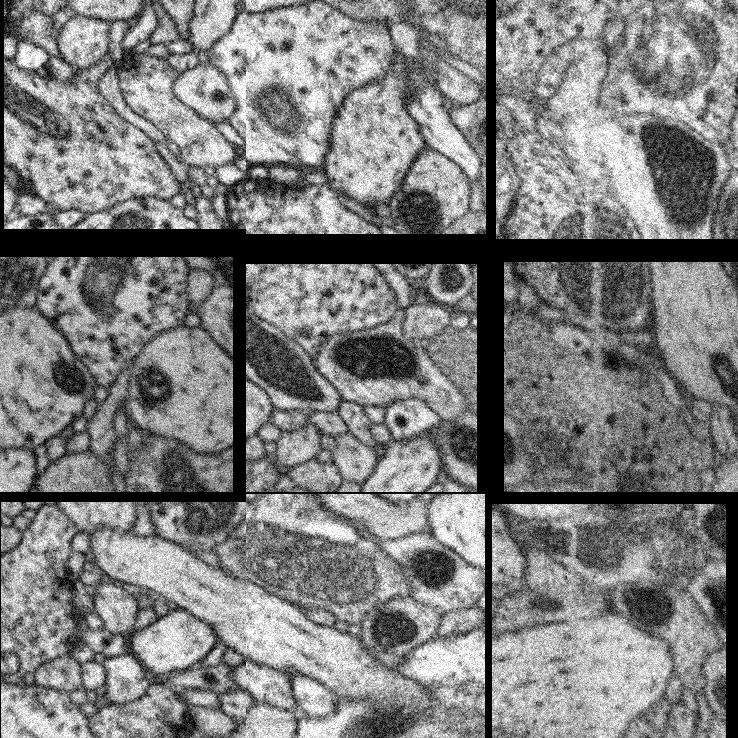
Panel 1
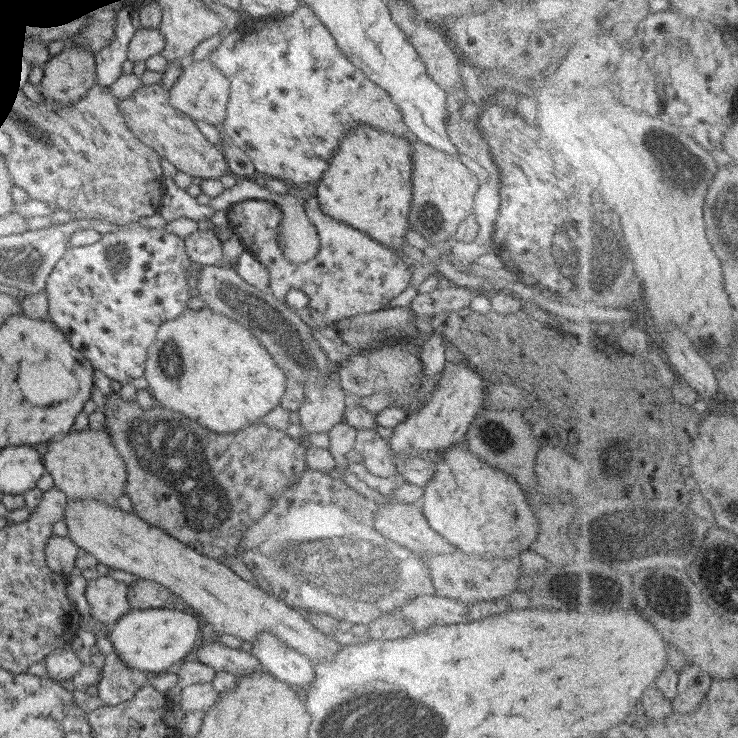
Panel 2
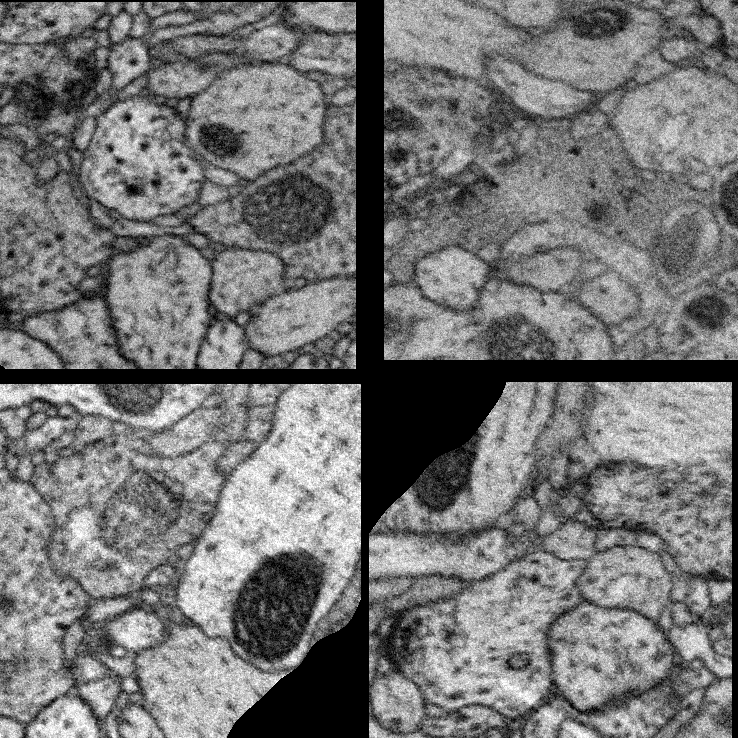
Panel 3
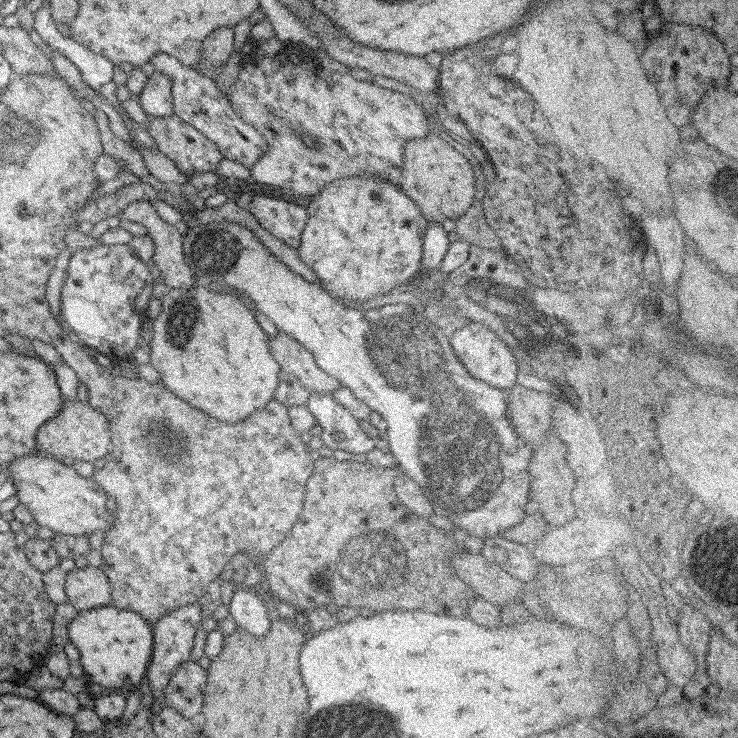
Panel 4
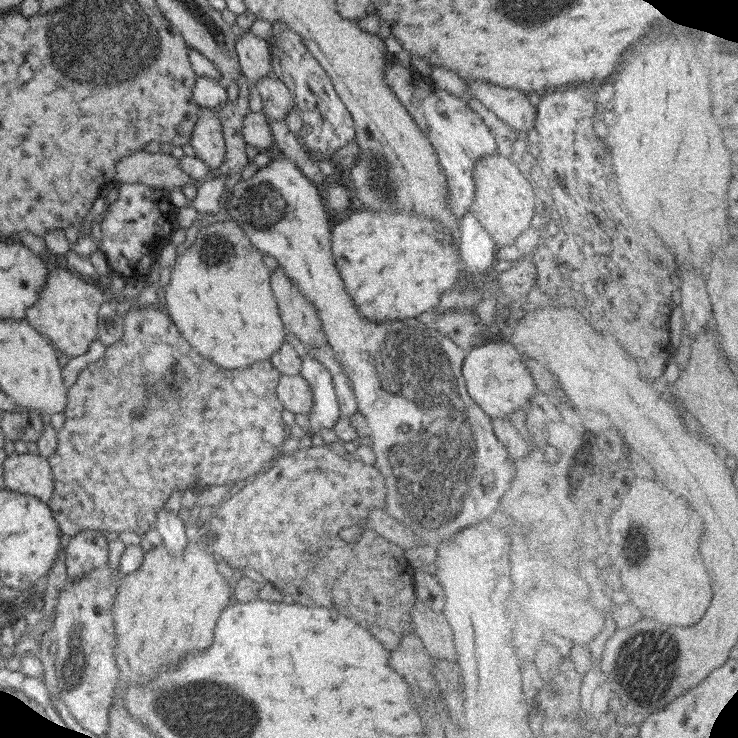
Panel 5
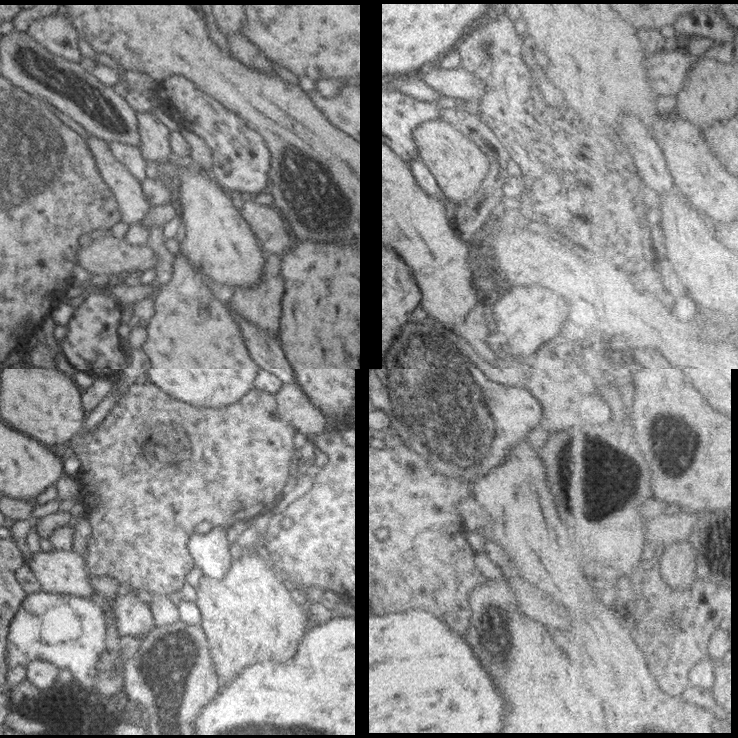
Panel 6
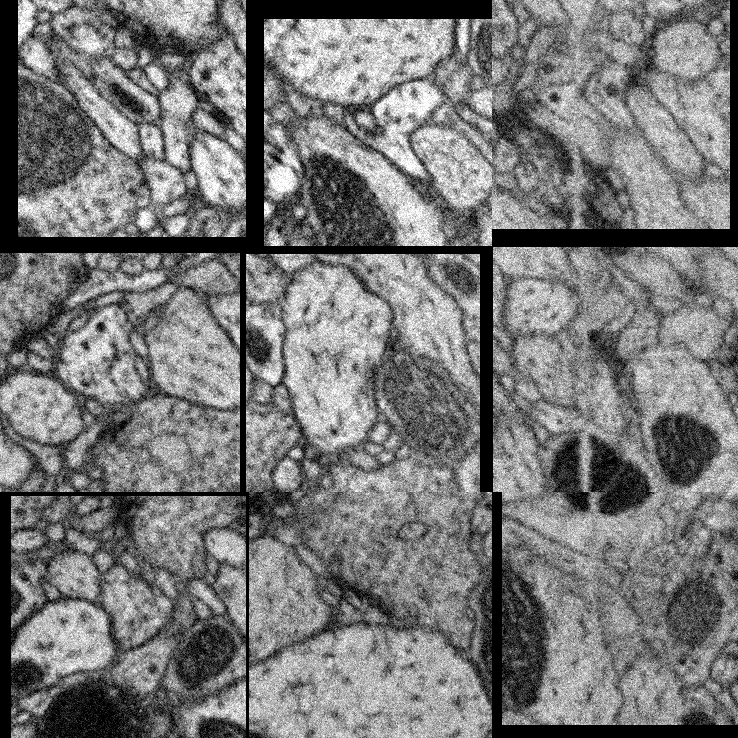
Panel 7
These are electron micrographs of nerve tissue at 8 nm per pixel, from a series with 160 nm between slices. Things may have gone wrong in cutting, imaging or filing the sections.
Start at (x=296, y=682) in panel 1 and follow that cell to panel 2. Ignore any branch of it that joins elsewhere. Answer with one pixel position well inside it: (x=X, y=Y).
(x=288, y=665)

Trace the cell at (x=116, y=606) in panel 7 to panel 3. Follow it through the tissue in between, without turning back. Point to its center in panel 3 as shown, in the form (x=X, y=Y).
(x=101, y=696)

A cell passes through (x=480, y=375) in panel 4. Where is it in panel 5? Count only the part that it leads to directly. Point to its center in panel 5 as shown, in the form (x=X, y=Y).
(x=493, y=376)

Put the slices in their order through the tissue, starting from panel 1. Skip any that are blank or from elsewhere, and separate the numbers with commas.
1, 2, 3, 4, 5, 6, 7

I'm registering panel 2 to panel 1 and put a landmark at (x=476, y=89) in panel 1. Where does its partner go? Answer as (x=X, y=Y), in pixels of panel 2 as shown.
(x=482, y=102)

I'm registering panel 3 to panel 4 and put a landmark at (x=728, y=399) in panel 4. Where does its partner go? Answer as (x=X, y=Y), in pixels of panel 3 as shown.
(x=627, y=94)

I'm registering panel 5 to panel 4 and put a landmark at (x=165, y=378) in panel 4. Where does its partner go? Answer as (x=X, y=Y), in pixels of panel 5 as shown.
(x=173, y=311)

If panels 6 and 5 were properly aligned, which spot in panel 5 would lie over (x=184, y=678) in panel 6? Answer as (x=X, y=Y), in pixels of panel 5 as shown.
(x=105, y=608)

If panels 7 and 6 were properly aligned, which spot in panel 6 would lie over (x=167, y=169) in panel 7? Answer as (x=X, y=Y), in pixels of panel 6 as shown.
(x=139, y=183)

